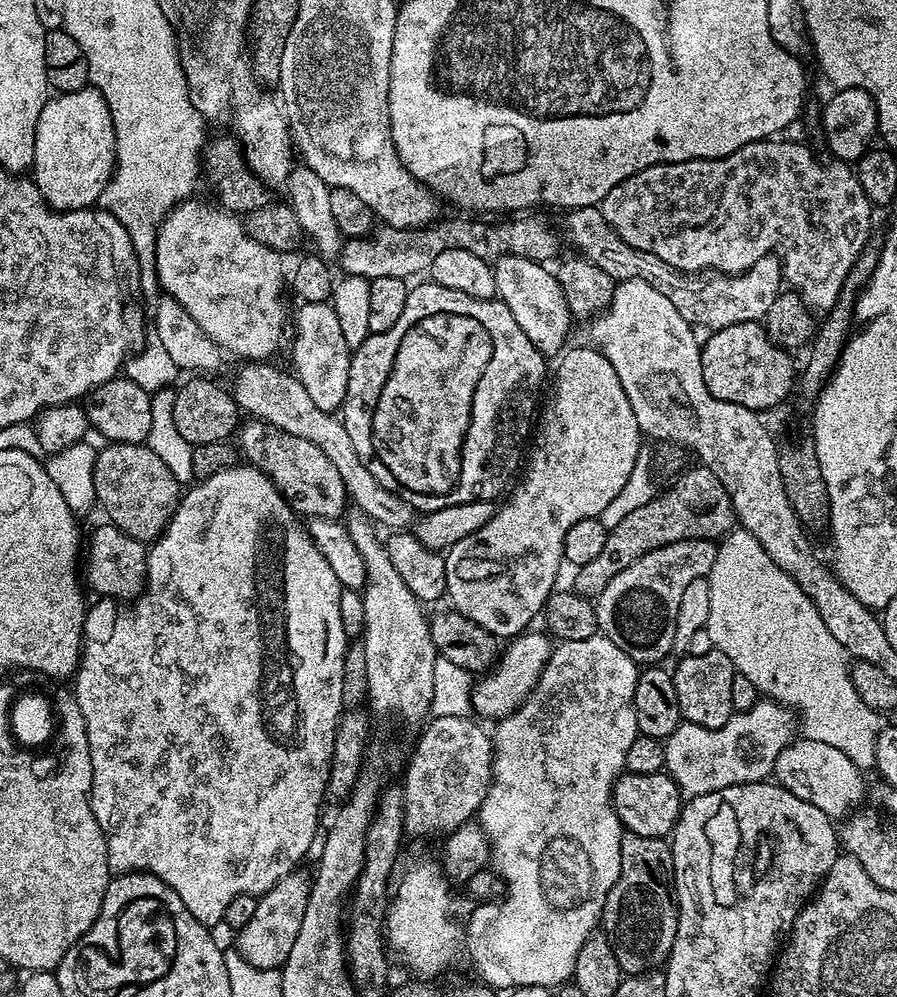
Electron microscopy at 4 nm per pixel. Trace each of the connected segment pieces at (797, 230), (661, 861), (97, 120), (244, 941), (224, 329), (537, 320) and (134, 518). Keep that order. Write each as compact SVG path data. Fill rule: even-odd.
M769 138L767 140L755 140L729 156L719 156L716 160L683 160L673 164L655 164L641 172L635 172L630 178L618 182L610 194L601 200L598 207L602 218L606 218L608 227L627 242L630 247L636 248L639 252L649 252L657 256L663 264L669 264L673 270L695 274L705 270L722 272L725 274L739 274L749 272L756 262L764 256L773 255L777 250L779 259L782 261L782 271L784 273L784 284L791 291L796 292L806 302L808 308L817 313L826 314L840 300L841 292L845 291L848 283L848 275L856 265L856 259L869 247L868 235L872 232L872 212L874 206L870 198L866 198L866 190L862 190L860 179L857 178L855 171L845 161L835 158L820 161L810 149L804 144L795 144L792 140L780 140L784 138ZM792 156L800 156L797 162ZM796 180L800 183L800 189L796 196L792 196L792 187Z
M625 831L620 877L606 898L602 917L603 935L608 937L625 977L657 971L672 952L680 921L673 870L674 858L667 839L642 838L642 834Z
M91 86L53 95L38 120L31 167L45 202L58 212L93 207L102 190L106 190L115 168L116 135L106 98Z
M297 870L291 872L286 878L278 881L269 892L263 893L256 903L254 918L246 924L244 928L239 929L235 947L241 956L245 956L254 966L258 966L262 970L277 970L283 968L284 963L288 960L290 954L290 946L294 946L294 938L298 938L298 930L302 926L302 918L306 914L306 906L308 905L308 896L310 893L310 880L302 874L303 871Z
M189 198L176 205L168 216L165 217L163 223L160 224L158 238L156 239L156 279L159 287L163 289L169 296L173 296L178 302L182 302L182 306L186 306L186 314L190 314L190 318L194 318L194 322L198 322L198 326L202 326L202 330L209 336L213 342L217 344L225 353L233 352L236 356L241 356L244 362L264 362L276 352L276 347L280 344L280 339L284 336L284 323L289 323L290 312L284 309L284 288L286 292L286 268L284 272L284 264L281 253L270 250L266 246L254 242L254 238L248 236L248 231L244 228L244 221L237 213L228 211L227 208L219 203L211 202L207 204L204 200L196 200L197 198Z
M525 256L503 257L495 261L494 267L498 299L514 314L518 326L522 326L530 342L538 346L545 358L559 357L569 343L567 340L572 332L574 317L566 302L566 294L556 280L555 271L539 260L531 260Z
M108 442L96 453L94 490L99 507L107 519L130 538L145 542L159 541L168 529L180 505L182 485L170 474L170 466L148 448L147 443L118 444Z

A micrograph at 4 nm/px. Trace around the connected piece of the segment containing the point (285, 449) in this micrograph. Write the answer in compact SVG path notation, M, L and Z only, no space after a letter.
M257 418L245 419L239 425L239 436L238 448L243 459L254 468L262 468L301 517L339 521L345 515L344 507L349 507L350 497L342 474L338 474L334 462L330 462L330 458L326 458L324 451L314 446L314 442L306 442L306 438L270 428L265 420Z

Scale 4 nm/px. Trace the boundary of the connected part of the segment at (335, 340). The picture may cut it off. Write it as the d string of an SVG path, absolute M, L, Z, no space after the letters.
M301 303L299 307L300 309L294 312L294 324L296 320L296 341L292 344L293 350L296 351L294 375L302 382L302 386L306 386L306 394L310 394L314 406L318 406L320 410L335 413L344 406L346 386L350 382L350 362L353 349L349 348L346 338L342 335L342 325L338 322L338 314L334 314L331 303Z

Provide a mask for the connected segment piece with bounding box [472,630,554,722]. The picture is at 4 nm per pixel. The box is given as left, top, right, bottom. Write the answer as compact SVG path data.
M525 631L515 637L512 644L503 649L498 657L498 663L491 670L483 673L472 685L472 707L477 717L485 716L491 722L499 722L518 710L526 702L540 681L548 659L552 657L553 641L543 631Z

